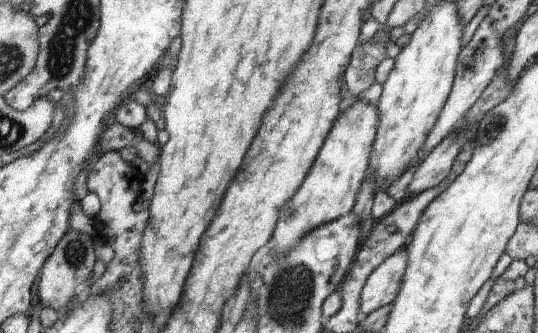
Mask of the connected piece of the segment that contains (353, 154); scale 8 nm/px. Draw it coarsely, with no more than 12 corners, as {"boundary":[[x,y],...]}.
{"boundary":[[377,110],[339,114],[303,185],[279,211],[275,257],[351,214]]}

